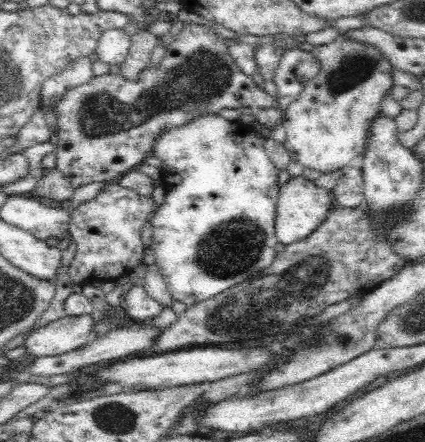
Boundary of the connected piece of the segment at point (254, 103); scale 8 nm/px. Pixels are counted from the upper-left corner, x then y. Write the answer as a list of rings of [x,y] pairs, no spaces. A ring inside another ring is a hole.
[[[187,23],[183,24],[183,28],[180,31],[177,39],[167,47],[166,53],[162,58],[162,61],[155,68],[146,68],[142,73],[139,73],[138,79],[136,81],[124,80],[122,74],[112,75],[104,74],[101,76],[94,76],[88,83],[79,85],[78,87],[73,87],[69,89],[58,101],[57,103],[57,121],[58,121],[58,130],[55,133],[58,136],[59,143],[55,147],[56,154],[56,165],[62,173],[70,180],[72,183],[72,188],[80,187],[84,183],[98,183],[104,182],[108,183],[110,179],[114,177],[120,177],[122,173],[128,173],[130,169],[137,168],[142,165],[145,161],[145,158],[149,155],[152,155],[152,147],[156,137],[164,131],[164,129],[170,129],[170,127],[178,127],[178,125],[184,125],[186,121],[190,121],[192,117],[198,117],[198,115],[210,115],[210,113],[218,113],[221,109],[236,109],[238,107],[250,107],[252,110],[256,109],[268,109],[269,107],[276,107],[277,99],[270,96],[267,92],[264,92],[263,89],[258,88],[252,76],[244,74],[243,71],[240,71],[238,64],[234,62],[234,58],[228,54],[228,46],[222,42],[220,35],[216,34],[214,30],[210,28],[203,27],[196,23]]]

